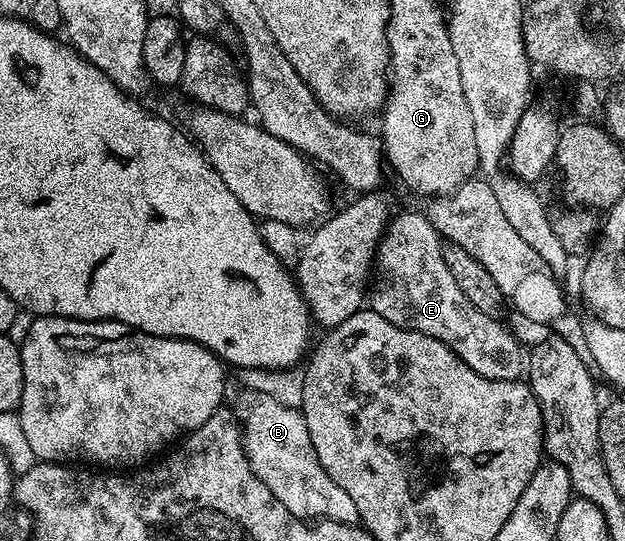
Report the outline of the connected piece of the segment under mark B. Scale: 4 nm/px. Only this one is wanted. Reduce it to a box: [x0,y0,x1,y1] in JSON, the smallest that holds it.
[232,389,357,524]

